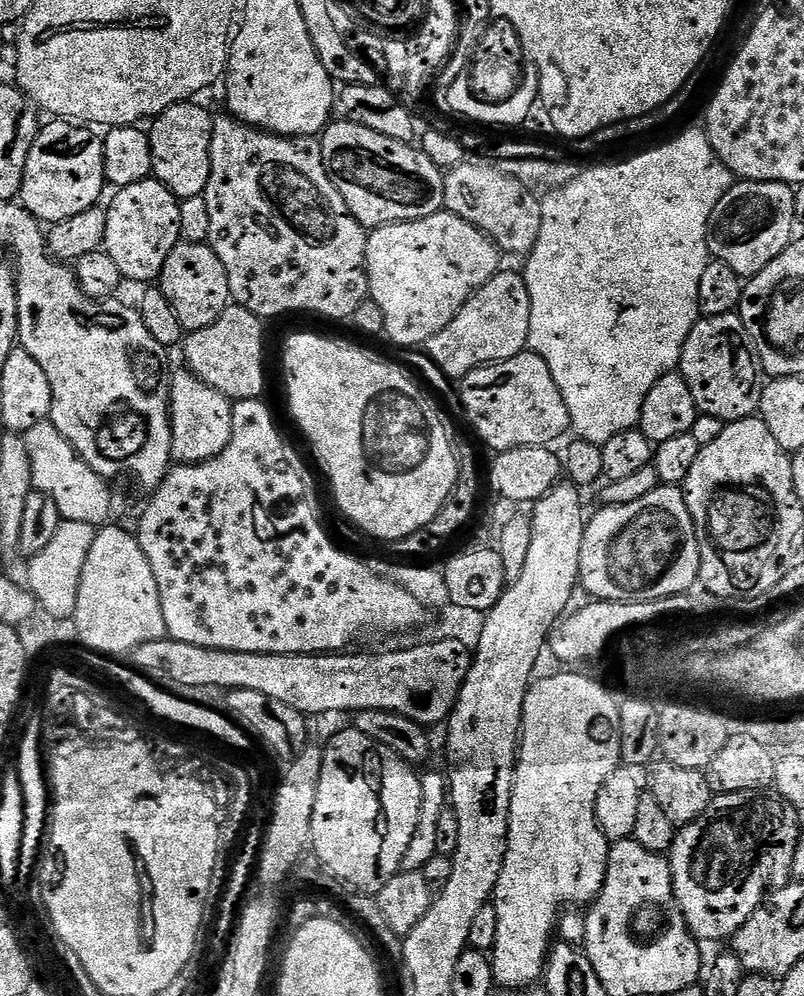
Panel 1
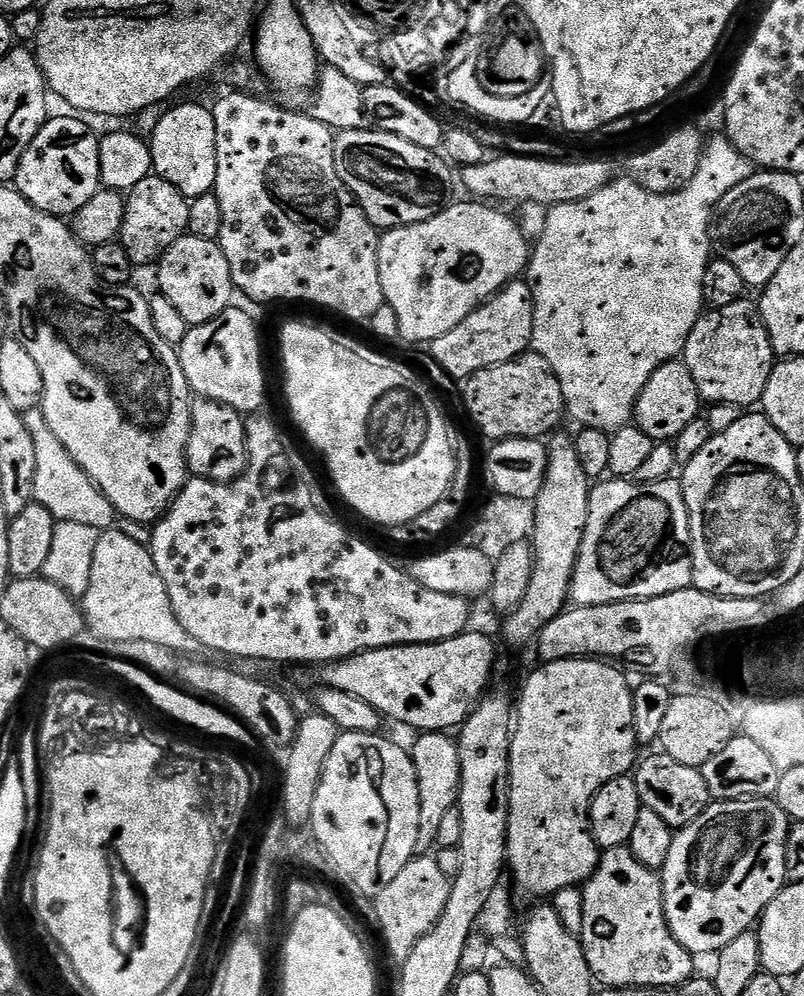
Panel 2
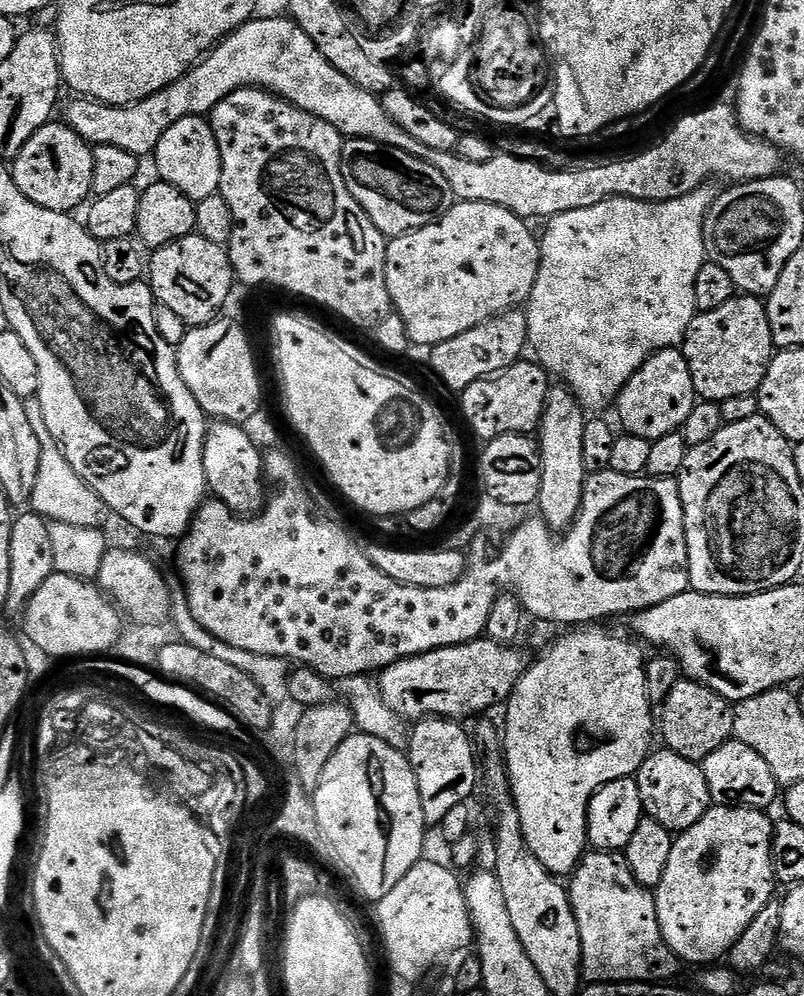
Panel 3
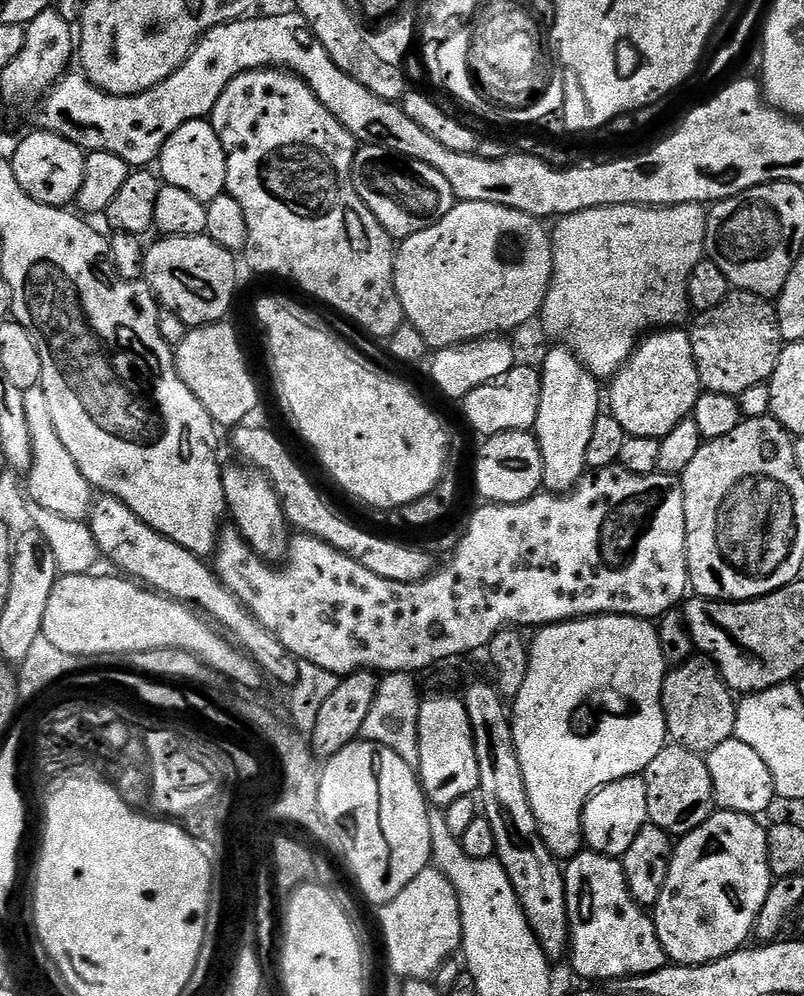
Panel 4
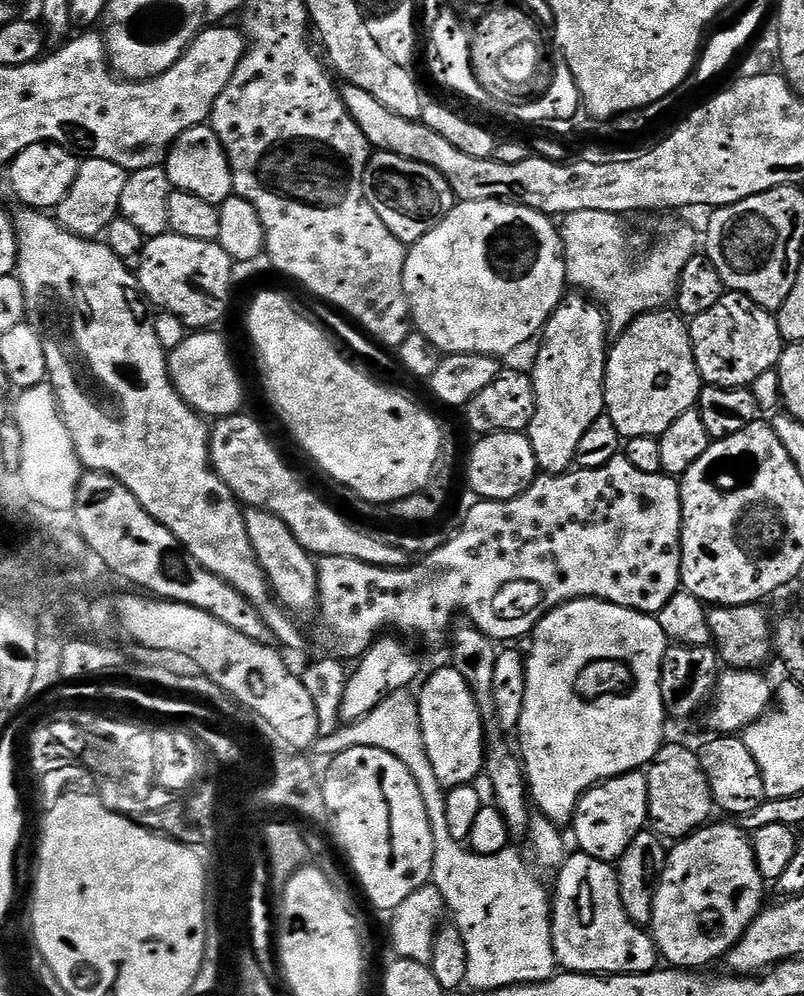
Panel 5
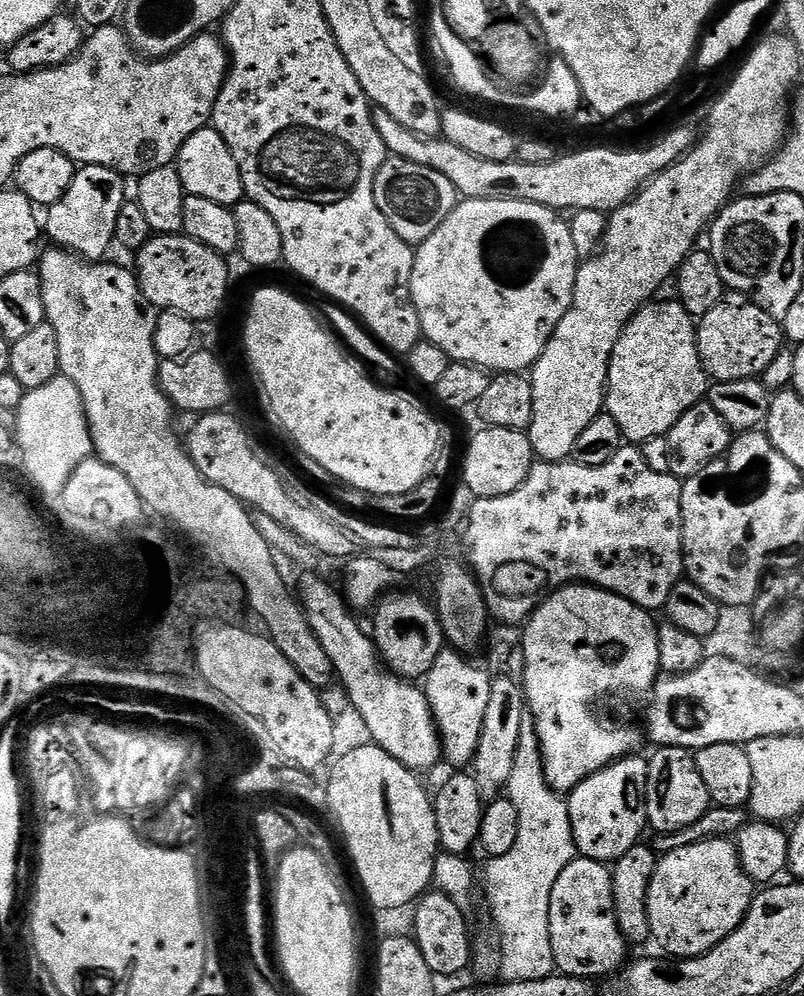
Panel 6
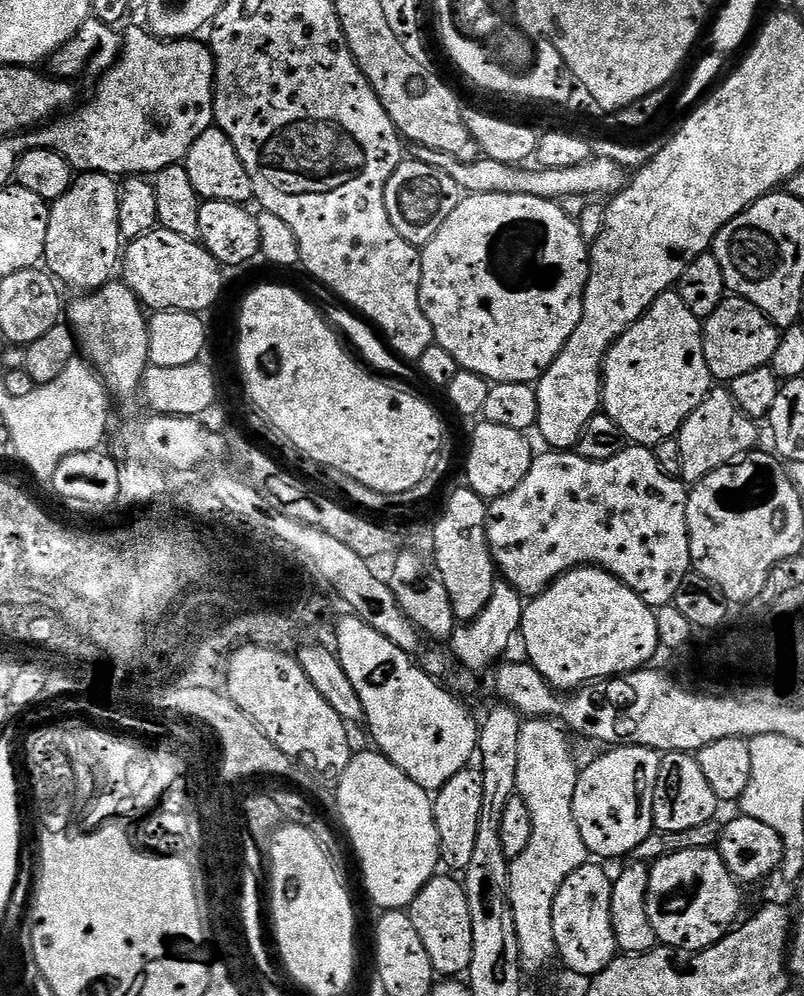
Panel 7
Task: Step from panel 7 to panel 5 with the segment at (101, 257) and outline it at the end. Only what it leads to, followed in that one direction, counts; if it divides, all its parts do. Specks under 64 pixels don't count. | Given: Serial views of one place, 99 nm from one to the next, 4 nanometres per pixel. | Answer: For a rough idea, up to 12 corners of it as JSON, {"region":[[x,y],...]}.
{"region":[[81,159],[54,209],[60,227],[103,237],[120,216],[129,175]]}

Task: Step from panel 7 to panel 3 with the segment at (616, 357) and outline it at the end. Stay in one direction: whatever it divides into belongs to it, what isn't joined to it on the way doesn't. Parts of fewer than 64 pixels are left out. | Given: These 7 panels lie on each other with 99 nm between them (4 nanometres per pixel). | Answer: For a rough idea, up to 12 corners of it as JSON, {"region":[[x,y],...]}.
{"region":[[680,348],[655,352],[616,397],[623,431],[660,440],[698,402]]}

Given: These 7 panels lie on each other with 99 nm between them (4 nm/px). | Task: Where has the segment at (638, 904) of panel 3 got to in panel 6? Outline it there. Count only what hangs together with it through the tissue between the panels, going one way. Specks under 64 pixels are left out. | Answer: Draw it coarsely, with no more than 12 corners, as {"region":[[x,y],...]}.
{"region":[[577,855],[550,894],[563,975],[625,967],[609,865]]}

